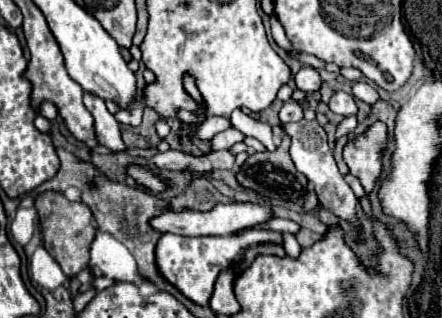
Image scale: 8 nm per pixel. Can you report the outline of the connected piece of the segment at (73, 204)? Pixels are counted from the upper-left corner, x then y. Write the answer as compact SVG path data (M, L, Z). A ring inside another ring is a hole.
M44 191L36 197L34 207L38 211L38 219L40 219L40 227L42 227L44 249L58 261L62 271L68 277L74 277L78 271L88 267L88 261L90 261L88 249L90 249L90 243L96 235L94 227L90 225L92 213L90 213L88 205L84 205L82 201L80 203L78 201L68 201L58 191Z

